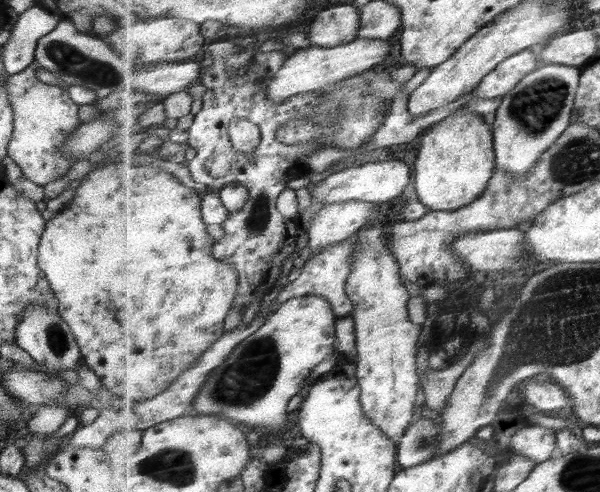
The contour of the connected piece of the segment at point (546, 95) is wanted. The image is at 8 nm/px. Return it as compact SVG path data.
M547 64L529 74L511 93L504 97L496 115L495 148L498 166L496 171L510 172L512 176L528 176L539 165L540 159L560 140L560 137L572 126L575 102L579 94L583 68L568 64Z

